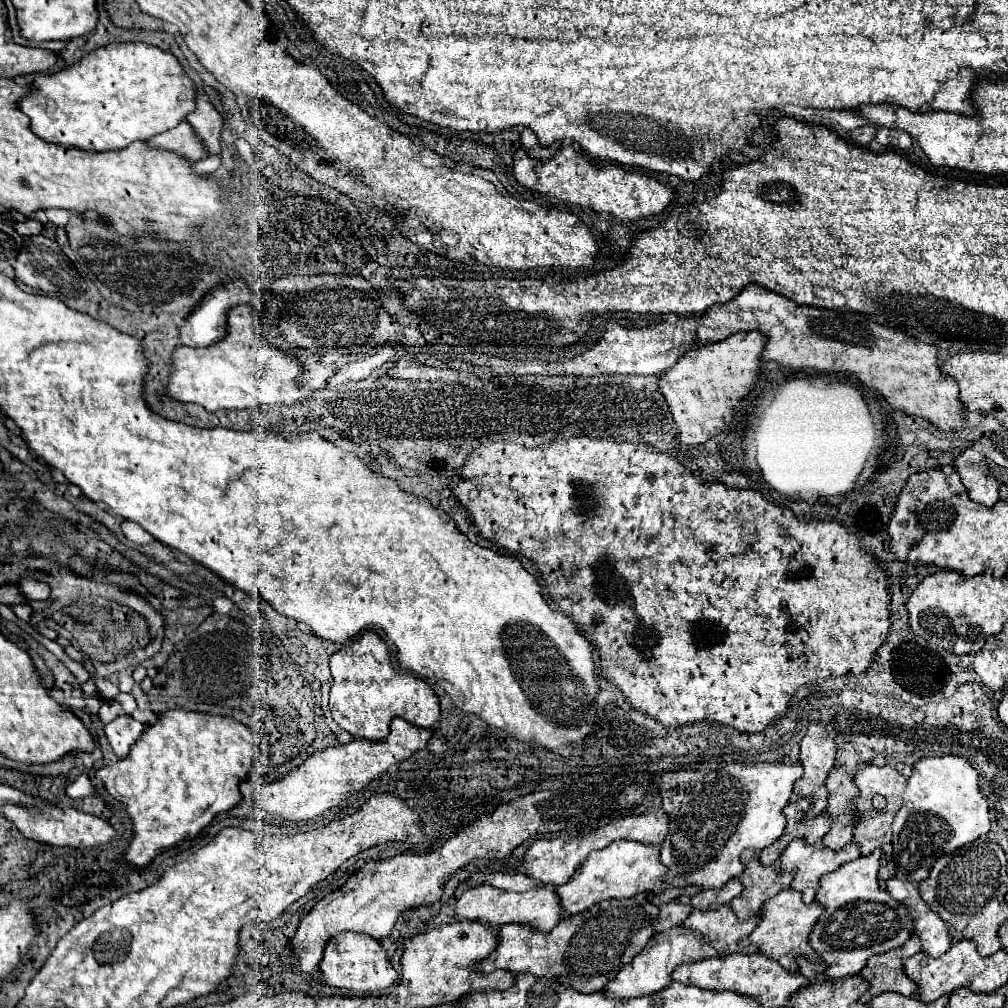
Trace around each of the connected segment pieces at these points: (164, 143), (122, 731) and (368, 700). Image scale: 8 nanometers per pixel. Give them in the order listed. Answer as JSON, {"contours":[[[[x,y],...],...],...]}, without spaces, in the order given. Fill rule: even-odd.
{"contours":[[[[181,121],[175,129],[169,129],[161,135],[155,135],[147,143],[155,149],[163,149],[163,151],[171,151],[171,153],[179,155],[187,163],[195,163],[195,161],[207,157],[201,141],[197,141],[197,137],[187,121]]],[[[119,715],[117,719],[105,725],[107,739],[119,759],[129,757],[133,743],[143,735],[143,731],[145,731],[145,725],[135,721],[131,715]]],[[[367,631],[359,635],[341,651],[331,655],[329,665],[335,679],[329,693],[329,709],[333,719],[353,737],[381,741],[387,737],[393,717],[401,717],[423,729],[431,729],[431,725],[439,723],[439,699],[433,689],[409,673],[397,673],[391,667],[385,641],[377,633]]]]}

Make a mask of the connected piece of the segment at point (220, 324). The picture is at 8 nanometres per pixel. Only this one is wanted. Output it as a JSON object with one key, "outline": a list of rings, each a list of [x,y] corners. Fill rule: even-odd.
{"outline":[[[225,291],[207,295],[179,325],[179,341],[189,347],[207,347],[223,339],[231,301]]]}

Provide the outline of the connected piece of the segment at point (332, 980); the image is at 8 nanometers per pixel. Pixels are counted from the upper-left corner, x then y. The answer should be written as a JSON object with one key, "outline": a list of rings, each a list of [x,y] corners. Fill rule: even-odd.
{"outline":[[[339,933],[339,937],[331,937],[331,939],[333,941],[327,943],[323,959],[319,963],[321,975],[327,985],[347,989],[355,995],[367,995],[371,991],[387,989],[389,985],[395,983],[397,971],[393,969],[385,949],[377,939],[359,933]]]}

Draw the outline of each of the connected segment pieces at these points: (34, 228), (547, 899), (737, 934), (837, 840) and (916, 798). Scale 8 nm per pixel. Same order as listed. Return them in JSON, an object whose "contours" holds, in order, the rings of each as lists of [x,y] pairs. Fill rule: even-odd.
{"contours":[[[[27,219],[25,223],[15,223],[13,227],[15,227],[15,231],[19,235],[39,235],[41,229],[43,229],[43,225],[39,221],[35,221],[35,219]]],[[[479,885],[475,889],[465,891],[459,901],[455,903],[455,913],[459,921],[479,921],[481,925],[499,927],[505,923],[517,923],[525,927],[533,927],[537,931],[547,933],[559,923],[559,897],[553,887],[541,887],[531,889],[525,893],[513,893],[513,891],[499,891],[493,885]]],[[[721,905],[715,911],[713,909],[709,911],[693,909],[691,915],[683,921],[683,925],[687,925],[687,929],[701,931],[705,941],[713,949],[723,951],[727,945],[739,943],[743,937],[747,937],[757,927],[757,921],[759,921],[759,915],[747,921],[739,921],[727,905]]],[[[833,769],[825,781],[825,787],[829,791],[827,813],[831,819],[831,829],[821,839],[821,845],[831,851],[839,851],[851,841],[851,831],[855,821],[855,815],[851,815],[853,811],[851,799],[857,797],[855,785],[849,773],[845,773],[843,769]]],[[[925,757],[911,765],[903,807],[893,821],[895,877],[919,883],[929,877],[933,863],[989,833],[987,799],[979,793],[979,773],[963,757]]]]}

